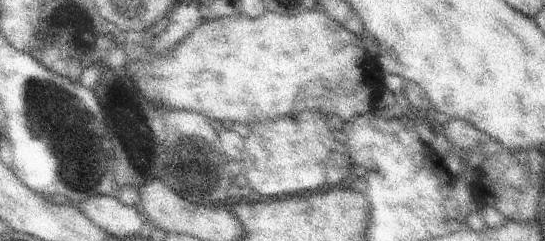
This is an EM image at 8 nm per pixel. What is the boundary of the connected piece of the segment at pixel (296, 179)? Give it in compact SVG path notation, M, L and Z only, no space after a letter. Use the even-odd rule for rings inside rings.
M301 111L297 115L285 115L275 121L251 123L245 147L241 151L241 177L263 199L295 197L293 193L325 191L325 167L333 153L333 131L327 125L323 111Z

